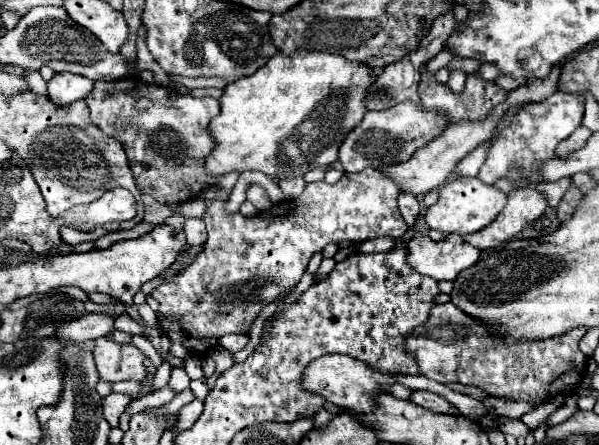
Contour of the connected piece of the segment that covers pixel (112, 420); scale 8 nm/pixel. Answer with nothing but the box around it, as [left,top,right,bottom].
[103,394,135,428]

